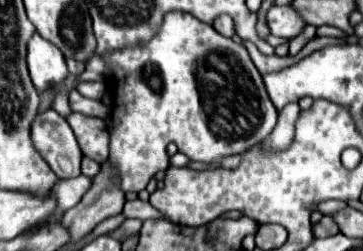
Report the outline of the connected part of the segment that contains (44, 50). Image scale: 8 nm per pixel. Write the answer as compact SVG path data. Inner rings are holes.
M34 33L32 41L28 41L28 69L38 91L46 91L62 83L68 75L62 51L38 33Z

